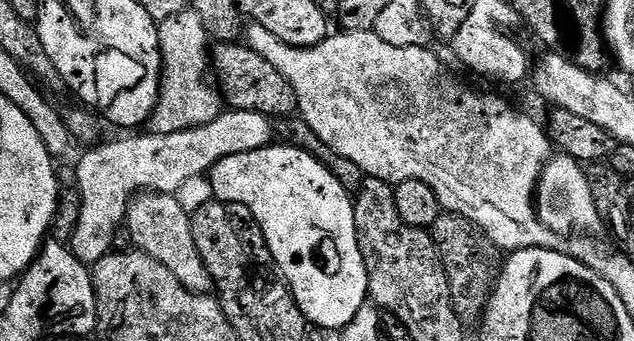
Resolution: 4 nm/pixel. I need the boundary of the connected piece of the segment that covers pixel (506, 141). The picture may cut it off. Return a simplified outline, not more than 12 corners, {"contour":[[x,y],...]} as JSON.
{"contour":[[373,30],[243,38],[315,136],[502,252],[537,219],[551,139]]}

